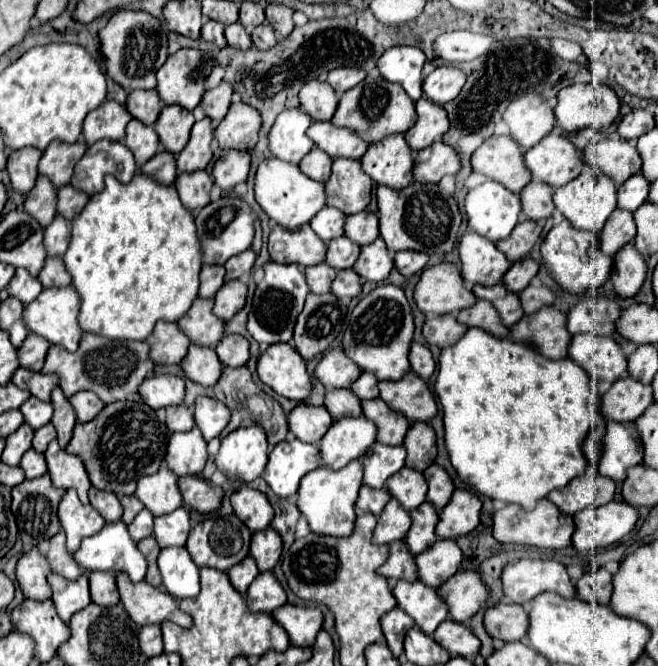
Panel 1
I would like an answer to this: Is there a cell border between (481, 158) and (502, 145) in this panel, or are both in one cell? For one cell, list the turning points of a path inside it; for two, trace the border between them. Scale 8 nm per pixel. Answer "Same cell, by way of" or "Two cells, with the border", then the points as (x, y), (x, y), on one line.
Same cell, by way of (491, 152)

